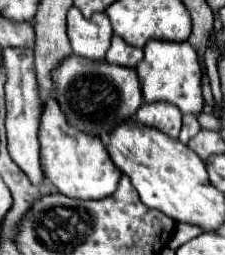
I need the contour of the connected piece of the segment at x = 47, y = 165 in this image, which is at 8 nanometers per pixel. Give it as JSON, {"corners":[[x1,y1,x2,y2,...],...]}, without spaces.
{"corners":[[53,96,45,98,43,116,39,124,39,144,41,144,41,166,45,178,53,186,57,186,61,194,83,200,101,200,115,192,117,182,121,178,121,170,111,162,103,142,99,138,69,128]]}

